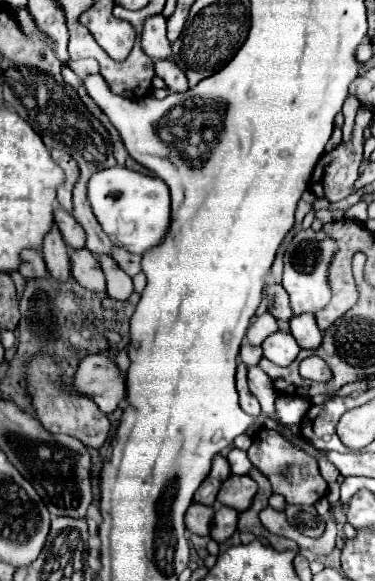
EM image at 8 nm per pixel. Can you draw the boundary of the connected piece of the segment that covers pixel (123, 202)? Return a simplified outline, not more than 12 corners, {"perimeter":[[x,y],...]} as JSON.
{"perimeter":[[116,165],[88,199],[112,243],[142,255],[170,225],[168,185]]}

